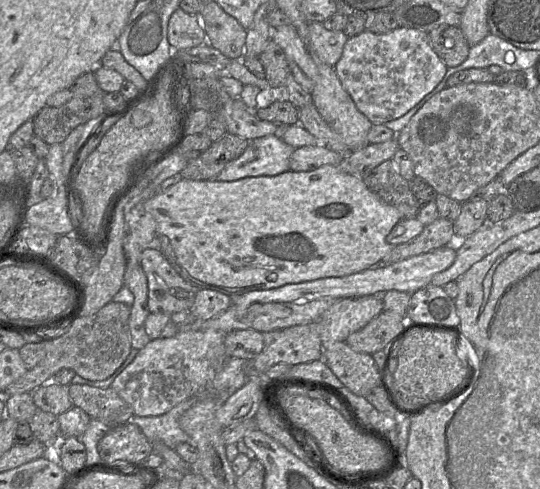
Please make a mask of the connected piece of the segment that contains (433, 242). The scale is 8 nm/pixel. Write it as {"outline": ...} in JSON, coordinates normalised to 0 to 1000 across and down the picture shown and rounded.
{"outline":[[[813,444],[785,464],[781,474],[754,497],[730,503],[704,542],[720,542],[763,524],[822,505],[843,491],[841,456]]]}

